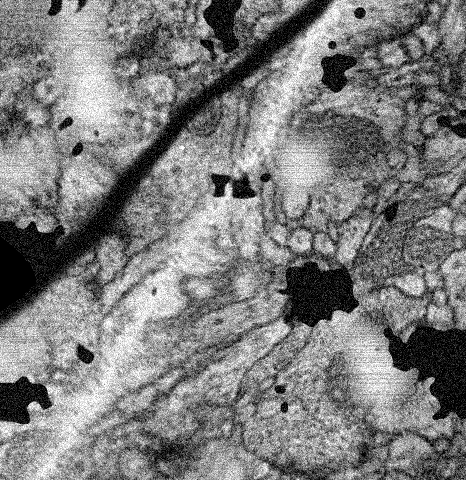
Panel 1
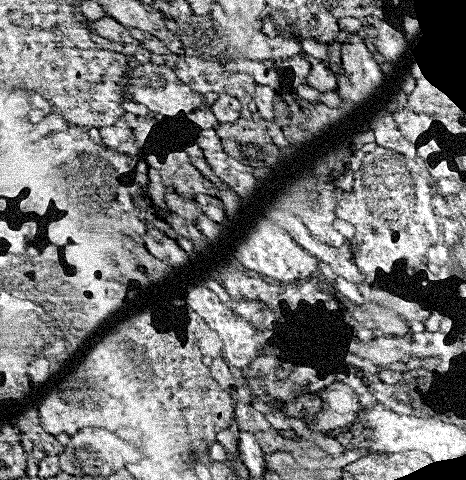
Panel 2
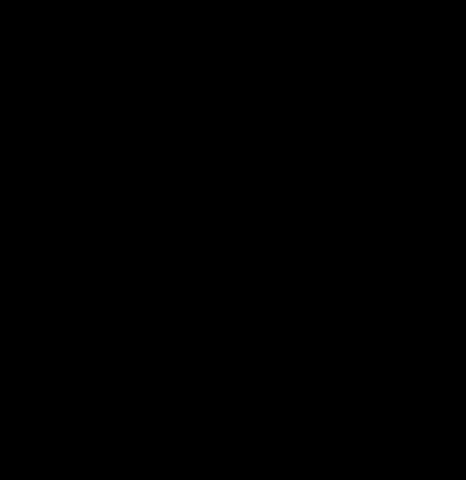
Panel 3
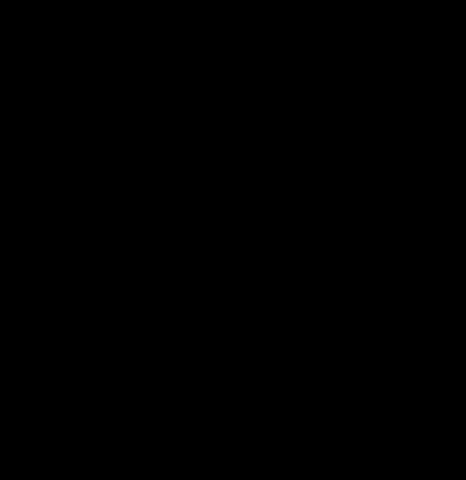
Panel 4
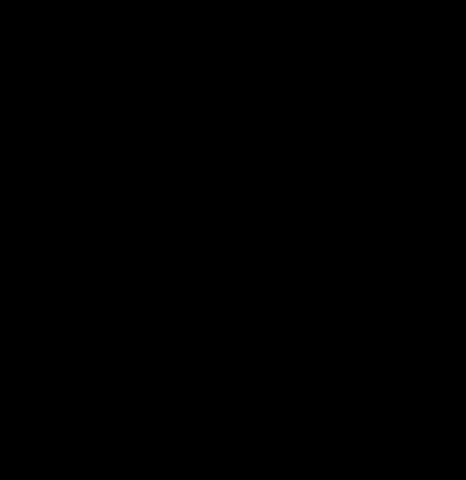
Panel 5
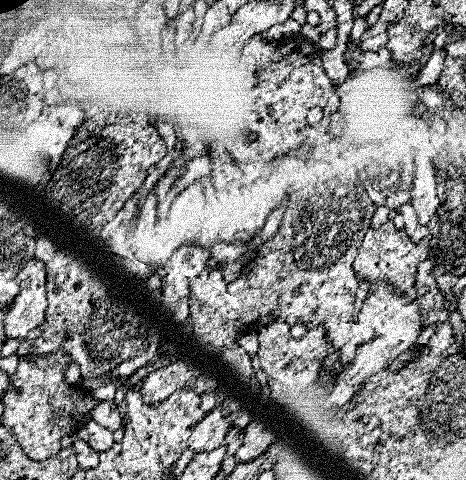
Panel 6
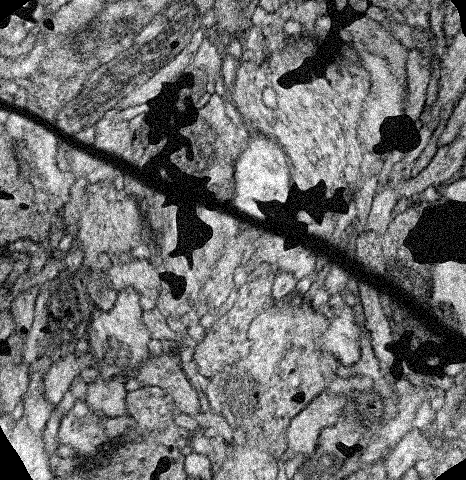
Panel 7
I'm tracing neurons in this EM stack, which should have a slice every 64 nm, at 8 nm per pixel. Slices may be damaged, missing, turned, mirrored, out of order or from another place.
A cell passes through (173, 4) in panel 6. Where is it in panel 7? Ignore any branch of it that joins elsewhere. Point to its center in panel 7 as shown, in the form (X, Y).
(463, 111)

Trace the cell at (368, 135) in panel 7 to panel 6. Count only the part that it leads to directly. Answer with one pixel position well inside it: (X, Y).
(274, 6)

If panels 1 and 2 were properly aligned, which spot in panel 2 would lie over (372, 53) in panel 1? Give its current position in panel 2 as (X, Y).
(33, 98)

